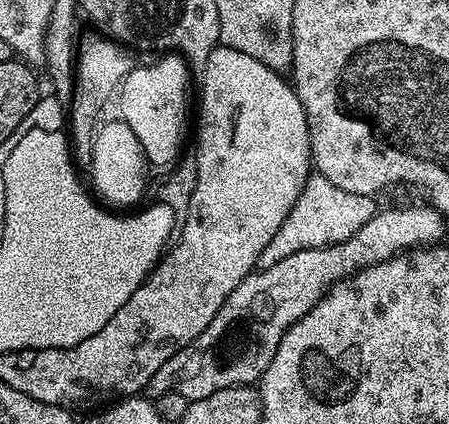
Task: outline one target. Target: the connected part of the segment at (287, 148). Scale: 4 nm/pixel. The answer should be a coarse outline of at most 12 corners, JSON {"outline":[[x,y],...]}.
{"outline":[[287,77],[200,78],[184,231],[132,298],[160,356],[257,269],[313,165]]}

